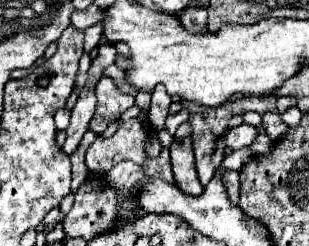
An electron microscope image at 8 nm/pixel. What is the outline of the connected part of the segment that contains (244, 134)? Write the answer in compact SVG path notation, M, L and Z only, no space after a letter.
M242 124L238 128L230 128L226 134L224 134L224 140L226 140L226 146L232 148L232 150L238 150L238 148L248 148L258 136L258 130L250 124Z

